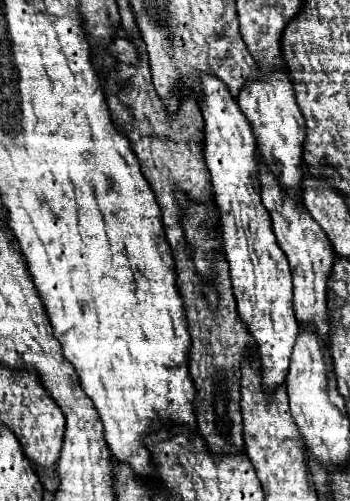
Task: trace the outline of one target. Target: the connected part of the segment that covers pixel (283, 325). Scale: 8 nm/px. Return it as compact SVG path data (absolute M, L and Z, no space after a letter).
M215 75L201 77L201 113L205 119L205 161L211 171L215 203L221 219L223 251L229 261L233 293L241 321L259 345L259 359L263 367L263 387L273 393L287 377L291 351L299 333L299 323L293 313L293 283L289 261L279 249L273 235L271 217L259 197L259 177L255 177L257 143L249 121L241 113L229 89Z

